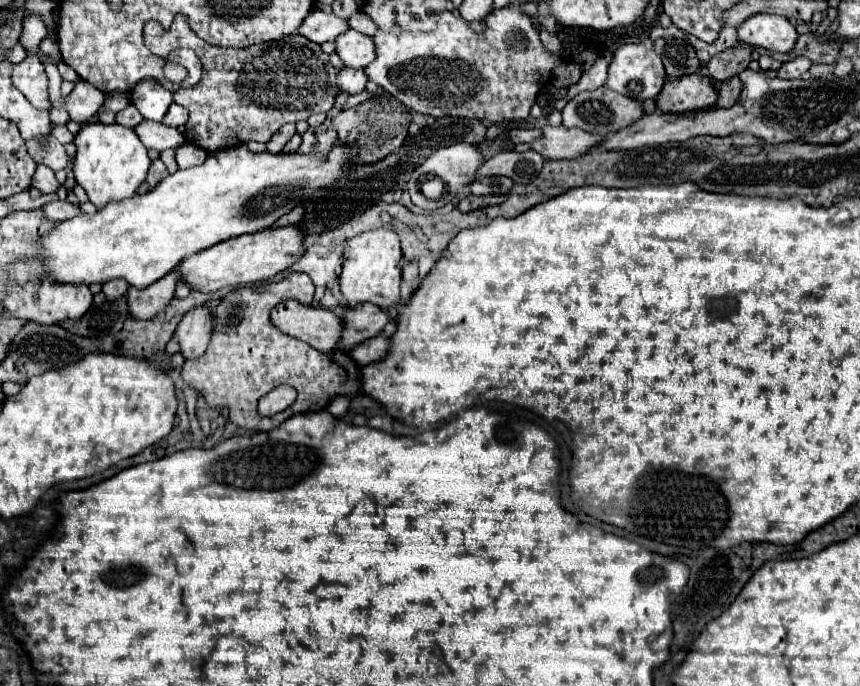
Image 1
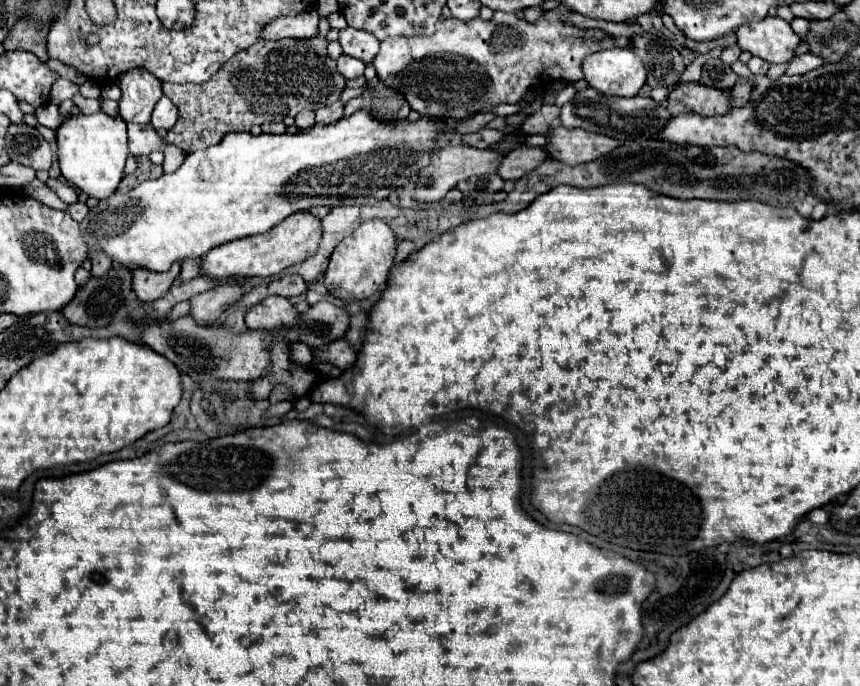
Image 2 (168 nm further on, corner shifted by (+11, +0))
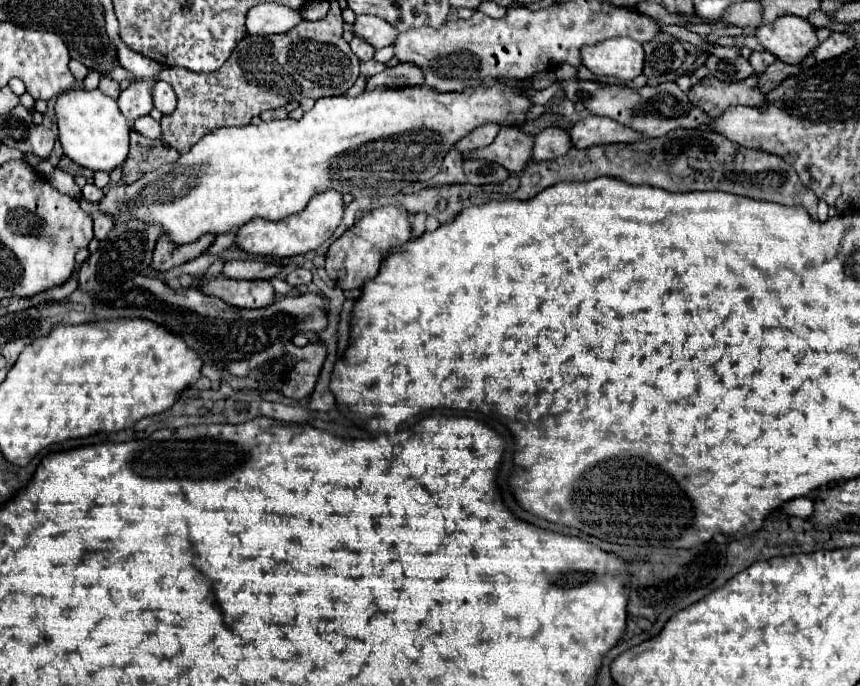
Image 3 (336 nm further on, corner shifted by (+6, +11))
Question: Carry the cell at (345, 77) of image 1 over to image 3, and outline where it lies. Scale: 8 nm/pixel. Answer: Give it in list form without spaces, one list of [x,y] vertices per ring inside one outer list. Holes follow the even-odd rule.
[[[353,37],[353,41],[351,41],[349,45],[351,45],[351,51],[359,57],[359,61],[371,61],[371,59],[373,59],[375,49],[373,49],[369,43],[365,43],[363,39]]]

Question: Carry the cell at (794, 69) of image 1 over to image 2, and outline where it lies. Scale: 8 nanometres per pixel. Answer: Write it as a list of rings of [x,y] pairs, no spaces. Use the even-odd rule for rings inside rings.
[[[800,54],[800,56],[794,56],[790,62],[788,62],[788,70],[786,70],[786,74],[790,74],[790,76],[794,76],[794,74],[806,74],[806,72],[810,72],[810,70],[814,70],[814,68],[820,68],[824,64],[824,60],[820,58],[820,56],[816,56],[816,54]]]

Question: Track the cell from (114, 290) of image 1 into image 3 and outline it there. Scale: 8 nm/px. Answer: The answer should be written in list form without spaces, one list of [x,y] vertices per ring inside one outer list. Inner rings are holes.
[[[81,199],[81,201],[79,201],[79,205],[83,205],[83,209],[85,209],[85,211],[89,211],[89,215],[93,217],[95,237],[97,237],[99,241],[103,241],[103,237],[107,237],[107,235],[109,235],[109,231],[111,231],[111,227],[113,227],[111,217],[107,217],[107,215],[99,213],[99,211],[97,211],[97,203],[87,203],[85,199]]]

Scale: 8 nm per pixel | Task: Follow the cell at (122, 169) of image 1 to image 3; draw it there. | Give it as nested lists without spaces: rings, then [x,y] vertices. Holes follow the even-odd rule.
[[[71,89],[63,93],[55,103],[55,117],[59,127],[59,141],[63,145],[65,155],[93,173],[105,171],[111,173],[115,167],[123,165],[129,153],[129,121],[119,111],[115,99],[103,95],[99,89]]]

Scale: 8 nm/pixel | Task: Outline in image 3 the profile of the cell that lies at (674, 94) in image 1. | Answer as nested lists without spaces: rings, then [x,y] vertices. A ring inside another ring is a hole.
[[[757,75],[739,83],[725,83],[717,77],[703,77],[689,89],[691,103],[709,117],[721,115],[731,105],[763,105],[765,95],[757,89]]]

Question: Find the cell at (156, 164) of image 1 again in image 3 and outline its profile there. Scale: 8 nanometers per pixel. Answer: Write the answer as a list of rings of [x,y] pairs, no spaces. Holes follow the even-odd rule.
[[[131,131],[131,149],[123,165],[123,181],[135,183],[143,173],[155,171],[165,163],[173,163],[179,153],[173,147],[161,143],[161,139],[147,139]]]

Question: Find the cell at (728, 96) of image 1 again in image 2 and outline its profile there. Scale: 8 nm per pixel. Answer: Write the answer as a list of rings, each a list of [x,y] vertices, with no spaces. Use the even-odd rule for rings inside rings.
[[[738,78],[738,84],[728,90],[728,94],[732,96],[732,104],[734,106],[746,106],[746,102],[750,100],[750,92],[754,90],[754,82],[752,80],[744,80],[744,78]]]

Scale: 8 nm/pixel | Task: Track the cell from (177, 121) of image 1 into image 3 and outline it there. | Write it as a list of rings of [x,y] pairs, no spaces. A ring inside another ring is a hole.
[[[159,81],[153,89],[153,103],[155,103],[155,109],[159,109],[163,115],[169,115],[177,107],[177,95],[171,89],[171,85]]]

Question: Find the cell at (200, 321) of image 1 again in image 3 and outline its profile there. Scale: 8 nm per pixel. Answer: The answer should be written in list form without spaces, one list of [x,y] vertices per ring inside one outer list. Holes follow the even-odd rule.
[[[259,259],[245,261],[227,261],[221,275],[225,279],[271,279],[279,273],[279,267],[273,263],[265,263]]]

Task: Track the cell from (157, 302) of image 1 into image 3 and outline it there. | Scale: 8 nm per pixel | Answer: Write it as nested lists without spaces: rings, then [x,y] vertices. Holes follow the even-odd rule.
[[[203,235],[199,241],[187,243],[187,245],[173,245],[173,241],[169,237],[159,237],[155,251],[153,251],[153,261],[151,267],[159,273],[169,271],[171,267],[183,265],[195,257],[199,257],[201,253],[205,253],[209,249],[209,245],[213,243],[215,235]]]

